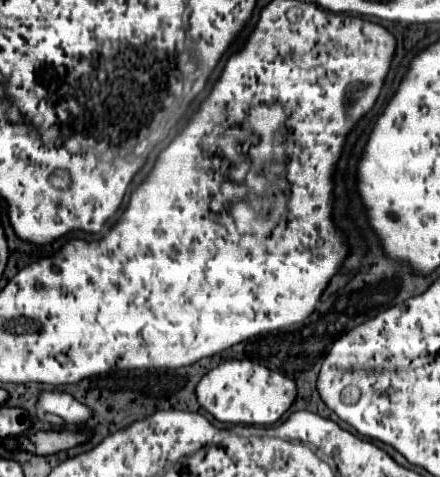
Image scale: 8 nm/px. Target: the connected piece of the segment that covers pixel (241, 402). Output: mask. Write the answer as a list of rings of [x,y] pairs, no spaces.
[[[227,360],[209,370],[197,384],[199,404],[213,414],[213,418],[231,424],[271,426],[291,408],[295,398],[297,386],[291,378],[249,360]]]

